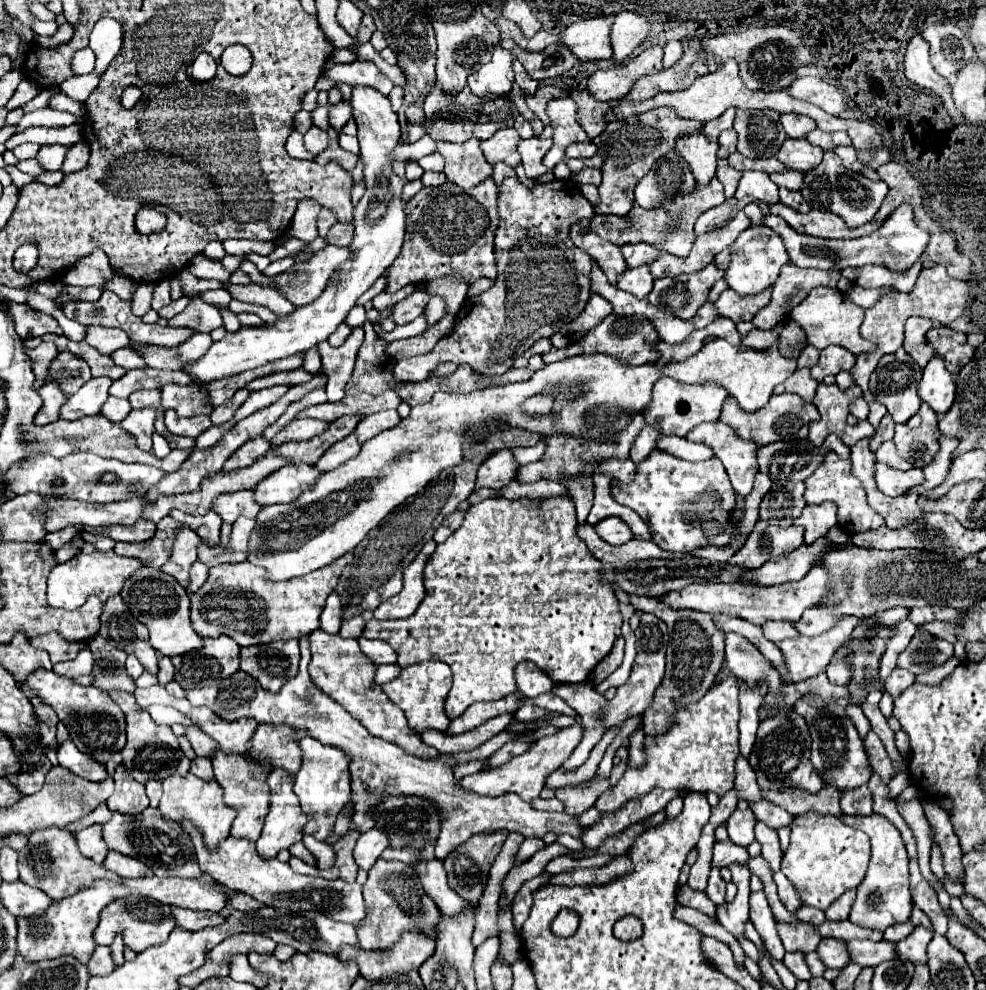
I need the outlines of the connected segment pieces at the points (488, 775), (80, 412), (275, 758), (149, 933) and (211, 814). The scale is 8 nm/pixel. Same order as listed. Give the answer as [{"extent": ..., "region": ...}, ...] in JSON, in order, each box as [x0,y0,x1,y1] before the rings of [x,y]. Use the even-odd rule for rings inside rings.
[{"extent":[456,724,582,802],"region":[[[574,724],[574,726],[568,726],[568,728],[562,728],[558,734],[554,736],[546,736],[546,738],[540,738],[536,742],[532,742],[530,750],[526,750],[524,754],[512,758],[510,762],[506,762],[504,766],[498,766],[498,768],[492,768],[492,770],[486,770],[486,772],[478,772],[478,774],[472,774],[468,778],[462,778],[458,780],[456,784],[460,788],[464,788],[466,792],[474,792],[474,794],[480,794],[480,796],[500,796],[500,794],[508,794],[508,792],[514,792],[518,794],[522,800],[526,802],[532,802],[534,798],[540,796],[542,788],[544,788],[544,780],[548,774],[552,774],[554,770],[560,768],[560,764],[570,756],[570,752],[578,746],[578,742],[582,740],[582,724]]]},{"extent":[60,378,110,420],"region":[[[90,378],[76,394],[68,398],[68,402],[60,410],[60,418],[78,420],[84,416],[98,416],[102,404],[108,398],[110,378]]]},{"extent":[250,724,302,774],"region":[[[258,724],[252,740],[250,750],[252,756],[266,754],[268,764],[272,770],[284,768],[288,774],[296,774],[302,764],[302,752],[298,742],[292,740],[290,726],[268,726]]]},{"extent":[94,896,176,952],"region":[[[128,896],[110,902],[102,912],[100,912],[100,924],[94,930],[94,940],[96,944],[106,944],[110,946],[114,942],[114,934],[122,932],[124,944],[130,946],[134,952],[142,952],[150,946],[156,946],[168,938],[168,934],[176,928],[174,914],[170,910],[170,904],[154,902],[150,898],[142,896]]]},{"extent":[158,774,236,850],"region":[[[188,774],[188,776],[170,776],[162,784],[164,784],[164,794],[158,810],[162,812],[164,818],[174,820],[178,824],[188,820],[194,826],[198,826],[198,830],[202,830],[204,846],[210,850],[216,850],[216,846],[220,846],[220,842],[224,842],[230,836],[230,826],[232,820],[236,818],[236,812],[224,804],[222,788],[216,782],[204,782],[198,776]]]}]

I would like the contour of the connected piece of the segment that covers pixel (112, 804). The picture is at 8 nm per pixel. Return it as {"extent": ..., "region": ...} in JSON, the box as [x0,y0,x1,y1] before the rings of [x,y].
{"extent":[106,766,148,814],"region":[[[118,766],[112,780],[116,782],[114,794],[106,800],[108,808],[120,814],[140,814],[148,808],[148,796],[144,784],[138,784],[124,766]]]}

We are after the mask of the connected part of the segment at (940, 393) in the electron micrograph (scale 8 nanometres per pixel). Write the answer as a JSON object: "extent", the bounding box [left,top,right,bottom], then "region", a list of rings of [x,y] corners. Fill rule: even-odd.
{"extent":[918,354,956,414],"region":[[[938,354],[926,364],[922,382],[918,384],[918,394],[938,414],[950,410],[950,406],[954,404],[956,398],[954,376],[946,370],[946,364],[942,362],[942,358],[938,358]]]}

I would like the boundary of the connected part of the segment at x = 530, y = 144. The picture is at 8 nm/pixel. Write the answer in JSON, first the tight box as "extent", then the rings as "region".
{"extent":[518,136,552,178],"region":[[[532,136],[518,144],[518,152],[522,156],[522,166],[526,168],[528,178],[538,178],[544,172],[548,172],[546,166],[542,164],[542,158],[550,150],[550,146],[552,146],[552,140],[544,140],[538,136]]]}

